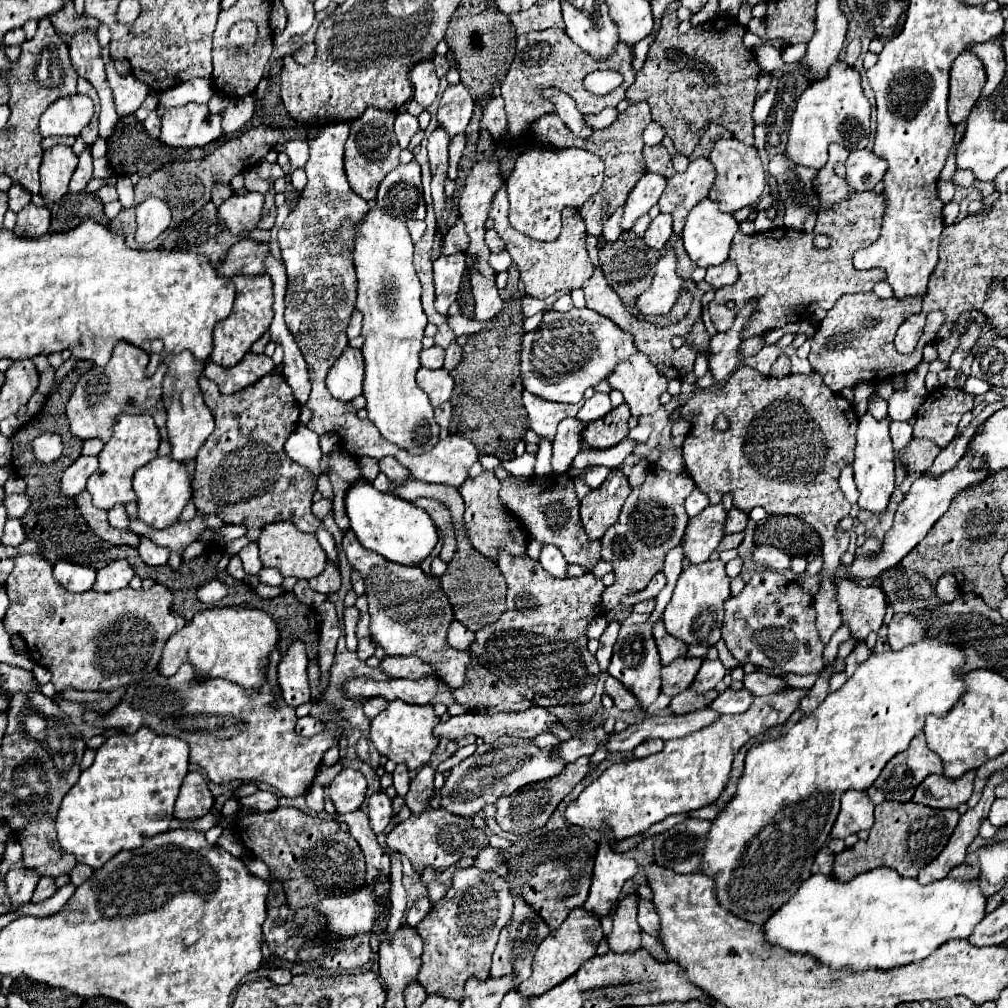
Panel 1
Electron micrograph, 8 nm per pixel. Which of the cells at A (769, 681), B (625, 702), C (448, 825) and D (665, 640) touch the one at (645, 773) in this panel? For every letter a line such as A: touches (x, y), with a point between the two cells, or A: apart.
A: touches (773, 693)
B: apart
C: apart
D: apart

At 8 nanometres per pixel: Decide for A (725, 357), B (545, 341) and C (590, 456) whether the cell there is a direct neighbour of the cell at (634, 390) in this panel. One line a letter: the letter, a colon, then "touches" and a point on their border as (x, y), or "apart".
A: apart
B: touches (620, 363)
C: apart

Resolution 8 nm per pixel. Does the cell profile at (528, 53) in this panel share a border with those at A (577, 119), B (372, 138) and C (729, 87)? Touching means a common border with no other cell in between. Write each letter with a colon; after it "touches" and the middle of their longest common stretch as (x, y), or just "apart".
A: touches (562, 93)
B: apart
C: touches (630, 86)

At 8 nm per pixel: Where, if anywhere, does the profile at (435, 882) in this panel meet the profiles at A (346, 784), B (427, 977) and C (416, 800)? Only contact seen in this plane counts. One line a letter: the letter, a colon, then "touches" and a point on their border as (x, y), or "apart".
A: apart
B: touches (449, 887)
C: apart

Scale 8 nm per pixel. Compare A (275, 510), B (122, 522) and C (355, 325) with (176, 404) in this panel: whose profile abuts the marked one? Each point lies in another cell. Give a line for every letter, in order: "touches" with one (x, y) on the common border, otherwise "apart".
A: touches (209, 410)
B: apart
C: apart

